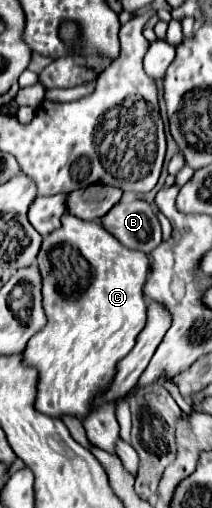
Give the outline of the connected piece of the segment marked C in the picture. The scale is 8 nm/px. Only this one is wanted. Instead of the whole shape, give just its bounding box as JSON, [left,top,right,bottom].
[24,215,150,419]

